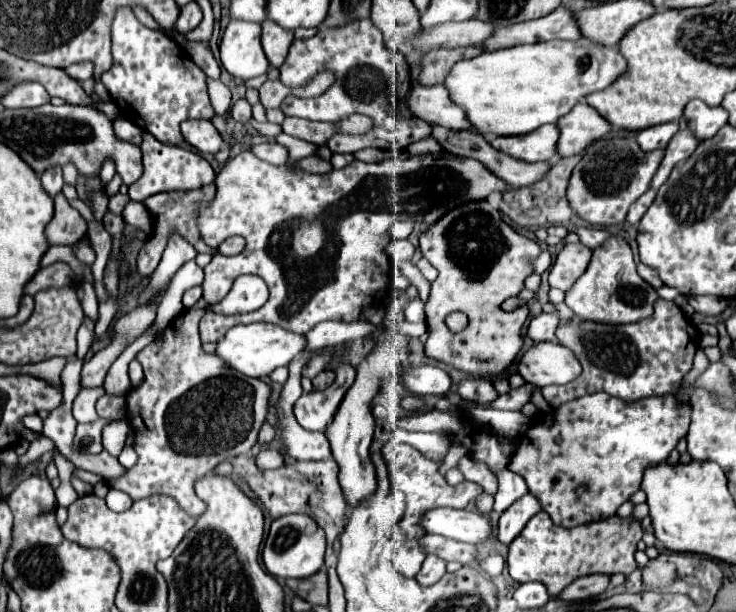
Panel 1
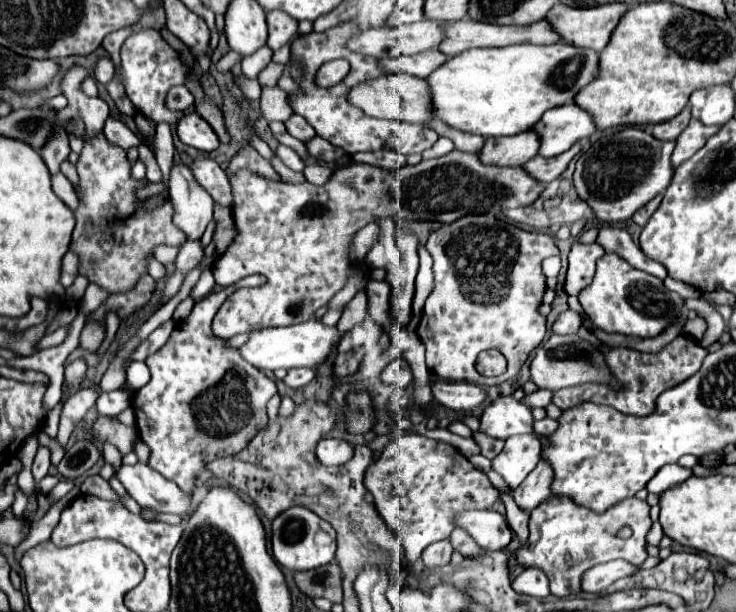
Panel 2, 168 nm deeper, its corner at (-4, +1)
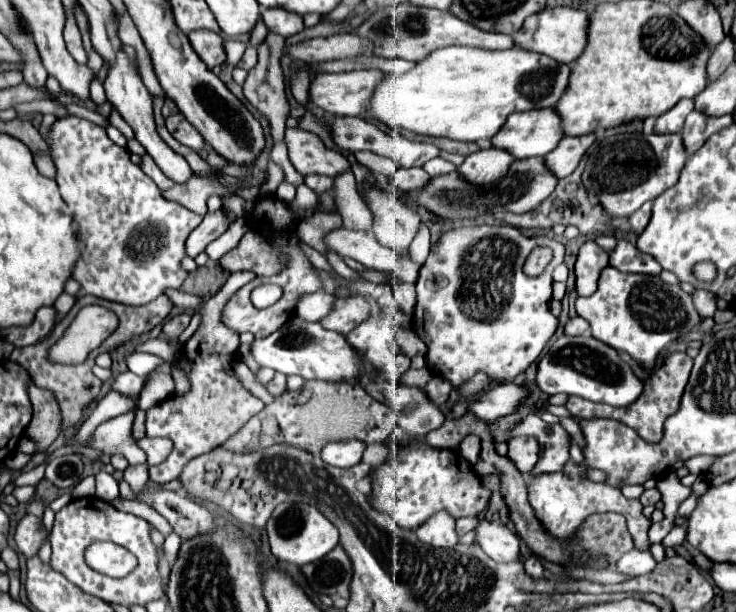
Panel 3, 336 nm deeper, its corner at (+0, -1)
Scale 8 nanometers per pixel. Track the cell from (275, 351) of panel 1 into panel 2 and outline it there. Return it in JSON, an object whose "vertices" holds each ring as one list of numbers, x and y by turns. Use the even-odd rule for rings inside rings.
{"vertices":[[319,320,295,324,295,326,285,326,285,328,263,328,255,330,249,334,249,340,239,348,241,356,253,364,259,370,277,370,277,368,301,368,301,366,311,366,315,368,321,364,333,344,339,340,337,328,323,326]]}

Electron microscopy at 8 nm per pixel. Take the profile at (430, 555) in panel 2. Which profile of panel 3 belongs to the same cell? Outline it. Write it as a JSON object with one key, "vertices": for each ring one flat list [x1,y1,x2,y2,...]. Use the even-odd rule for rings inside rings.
{"vertices":[[437,512,427,520,427,524,419,526,417,538,425,544,431,544,435,548,451,548,459,542,459,536,455,532,455,518,447,512]]}

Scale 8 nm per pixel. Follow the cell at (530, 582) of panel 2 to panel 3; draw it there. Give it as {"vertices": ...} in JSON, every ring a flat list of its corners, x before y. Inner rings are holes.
{"vertices":[[529,556,527,560,525,560,525,570,531,574,531,576,535,576,535,578,541,578,543,576,543,564,541,564,541,560,539,560,539,556]]}

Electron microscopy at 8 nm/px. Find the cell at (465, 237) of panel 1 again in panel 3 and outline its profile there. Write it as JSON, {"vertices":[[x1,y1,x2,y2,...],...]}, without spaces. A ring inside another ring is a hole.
{"vertices":[[471,226,471,228,459,228,459,230,449,230,447,234,443,234,437,242,437,262,425,262,419,270,419,278,417,278,417,306,415,306,415,312,413,312,413,332,427,344,429,352,427,352,427,364,429,364,429,370,437,376,443,376,445,380,449,380,453,386,459,386,463,384,465,380,469,380,473,374,477,372,485,372,493,378,515,378,519,374,523,374,537,358,539,354,543,352,545,344,549,342,549,338,555,334,557,330,557,318,551,314,549,310,549,302,551,302,551,284,553,284,553,268,559,266,563,262,563,256,565,256,565,246,555,240,555,238,547,238,547,236,535,236,535,238,527,238,523,236,517,228,513,226],[537,246,549,246,553,250,553,260,551,264,547,266,547,270,539,276,539,278,529,278,523,274,523,264,529,256,529,252]]}

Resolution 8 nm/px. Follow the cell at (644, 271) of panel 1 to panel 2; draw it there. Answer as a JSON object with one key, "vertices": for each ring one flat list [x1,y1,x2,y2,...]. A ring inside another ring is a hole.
{"vertices":[[599,228,599,234,597,234,597,244,601,244,605,248,605,252,615,252,619,254,621,258,625,258,633,268,637,270,643,270,647,274,653,274,661,280,665,280,667,276,667,268,655,260,649,260,641,248,631,240,629,232,623,230,623,228]]}

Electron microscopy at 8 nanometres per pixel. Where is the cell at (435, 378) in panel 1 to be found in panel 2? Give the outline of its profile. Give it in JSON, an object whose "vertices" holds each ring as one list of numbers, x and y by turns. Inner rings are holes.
{"vertices":[[445,380,445,382,435,382,431,388,433,388,431,394,439,404,453,410,465,410,465,412,475,410,487,396,479,386,467,382]]}

